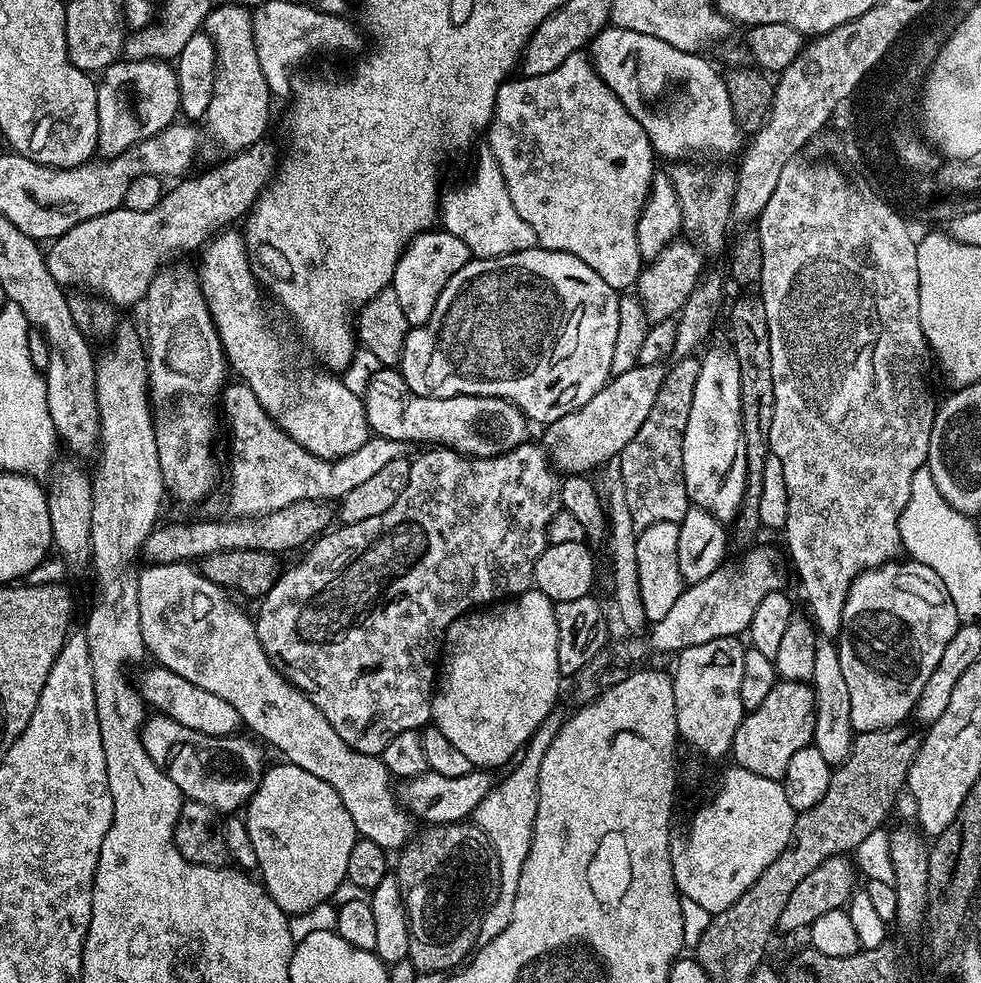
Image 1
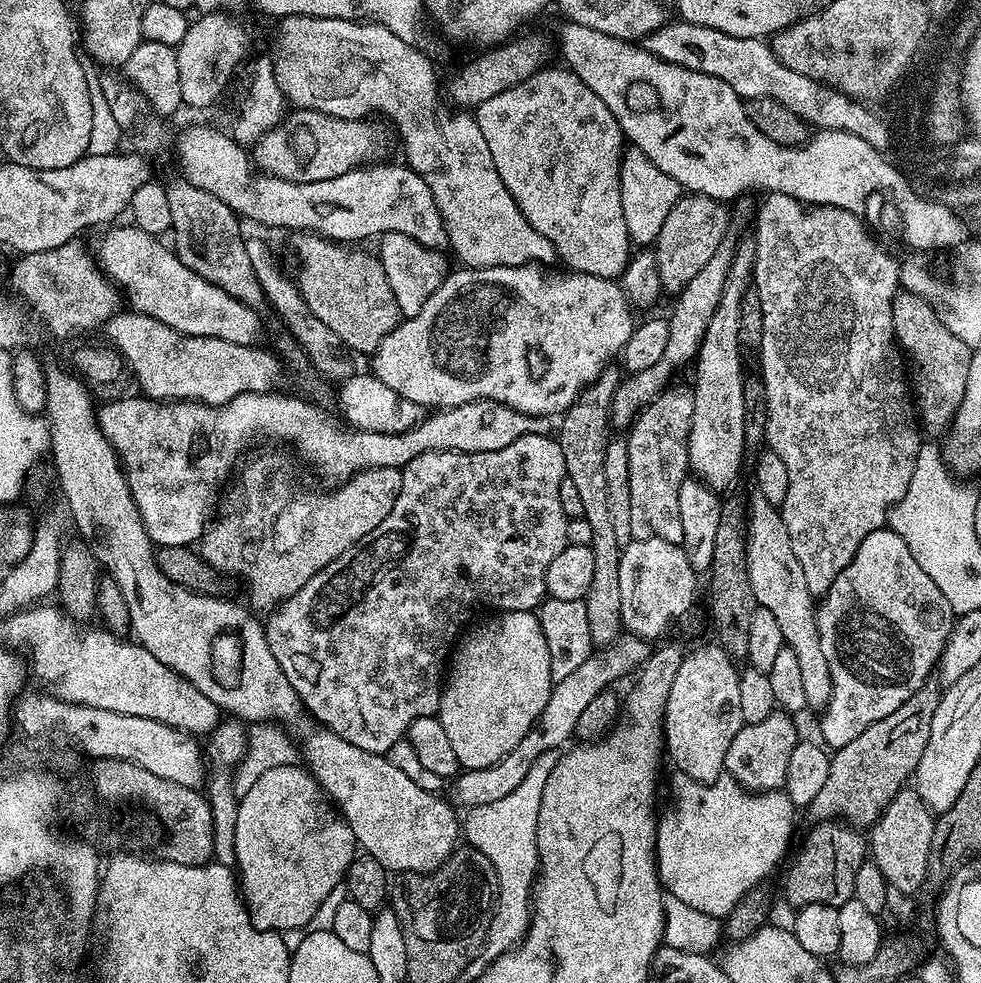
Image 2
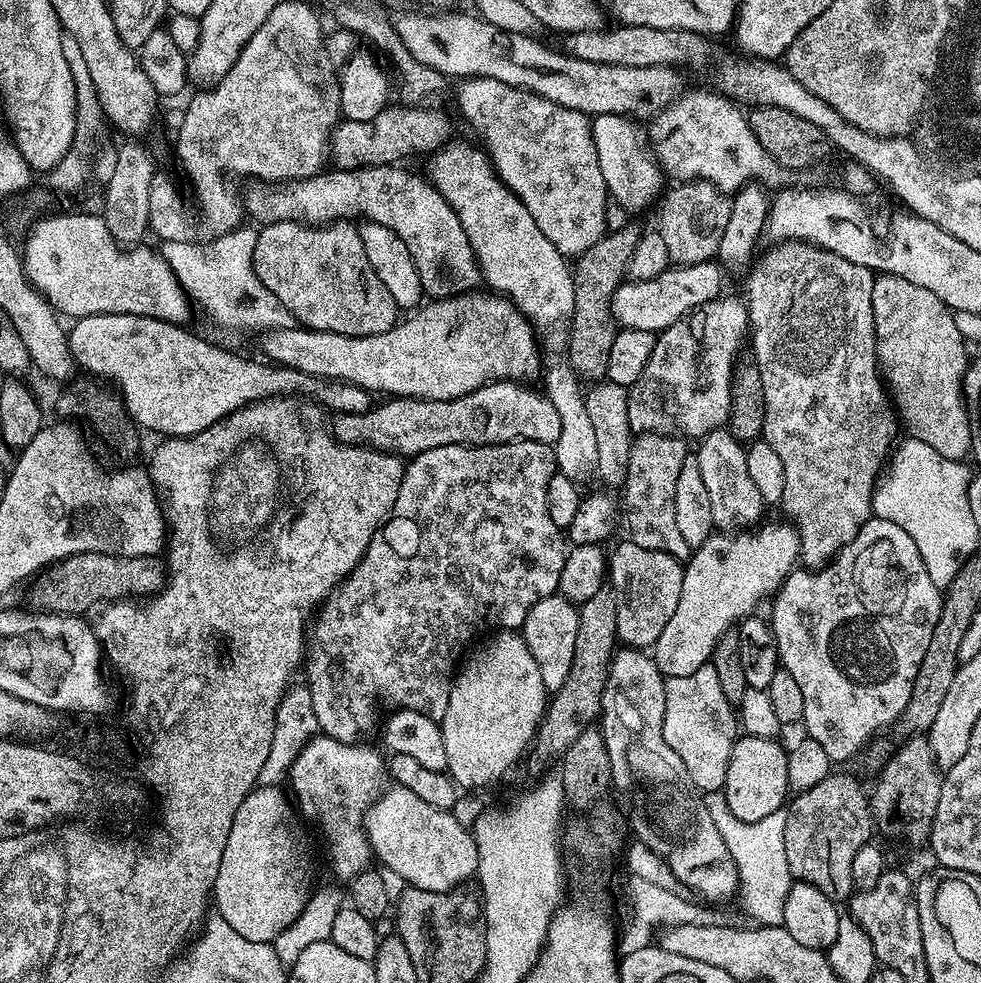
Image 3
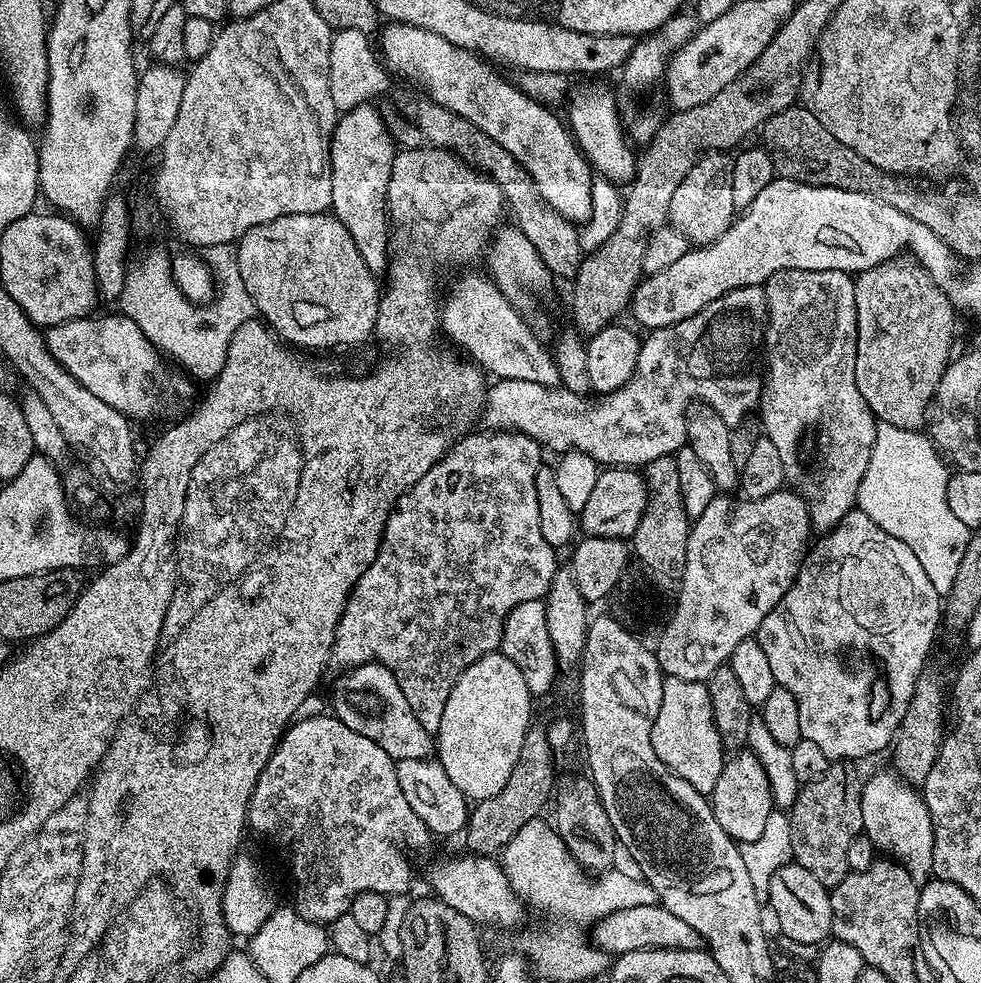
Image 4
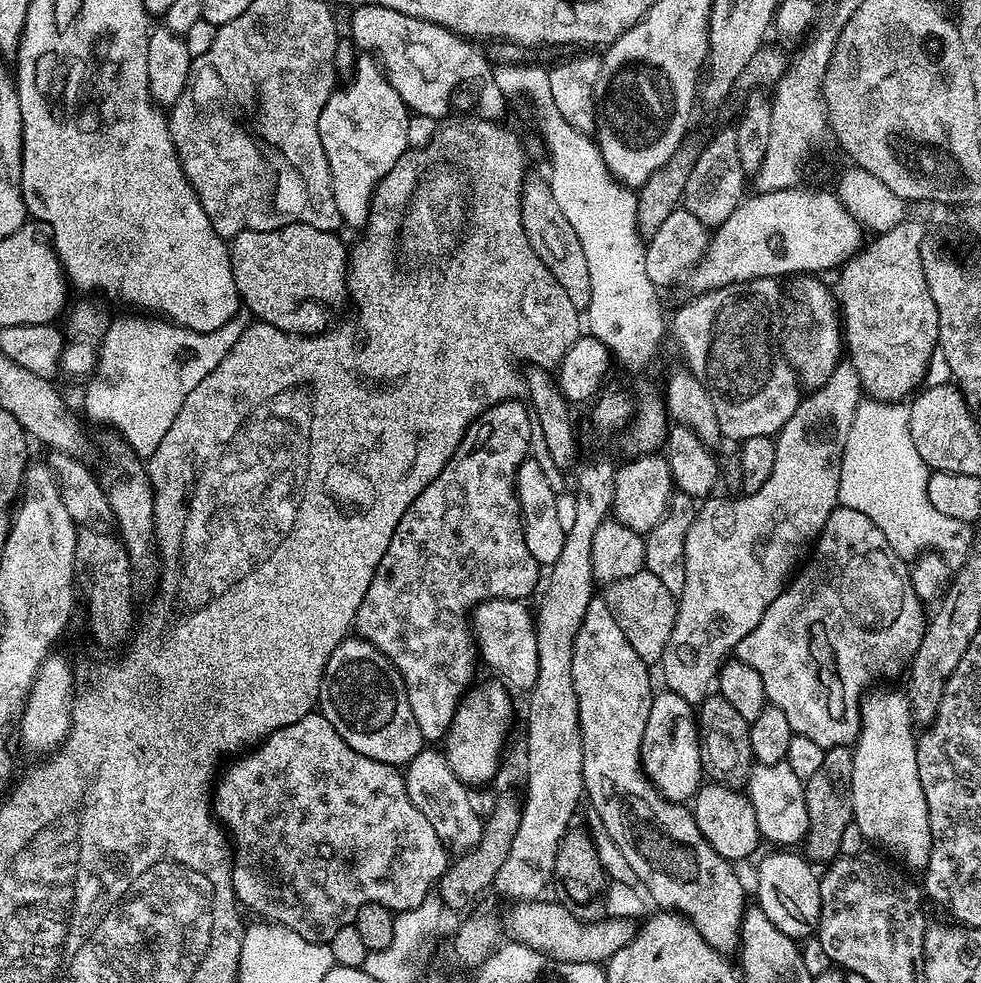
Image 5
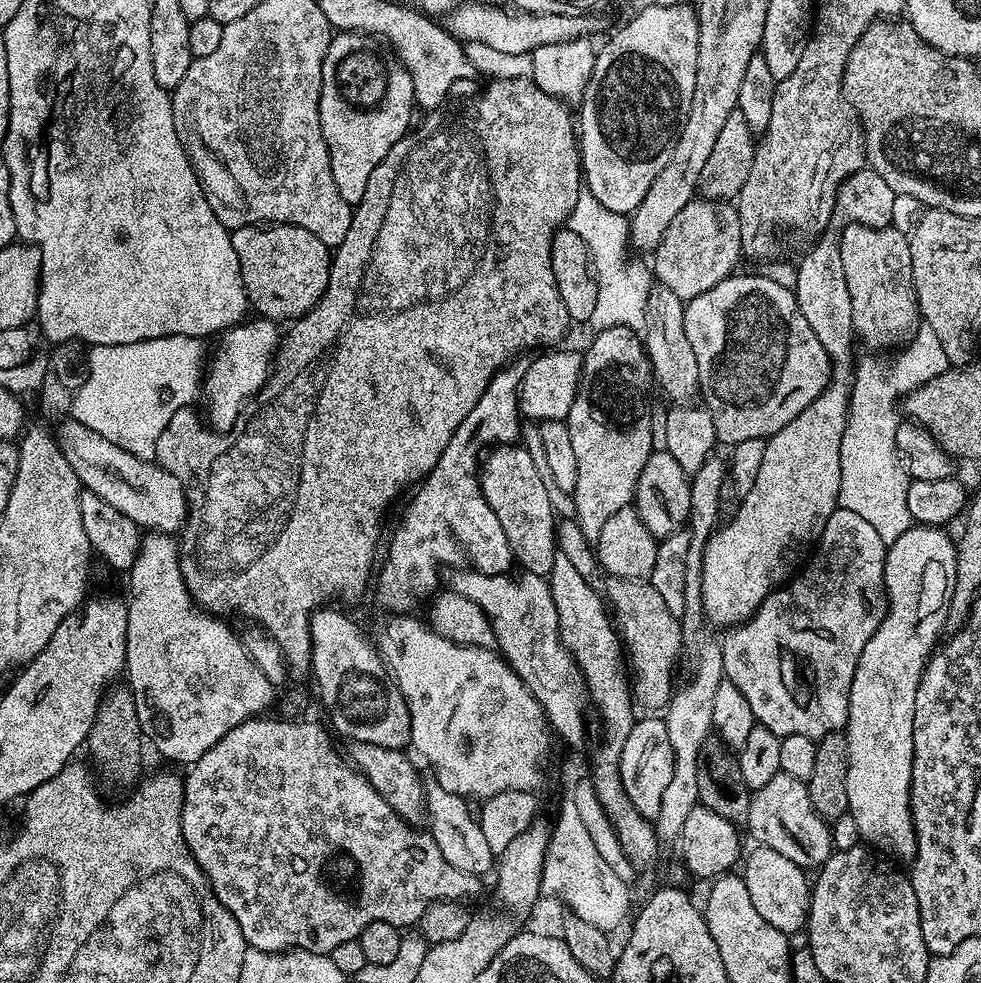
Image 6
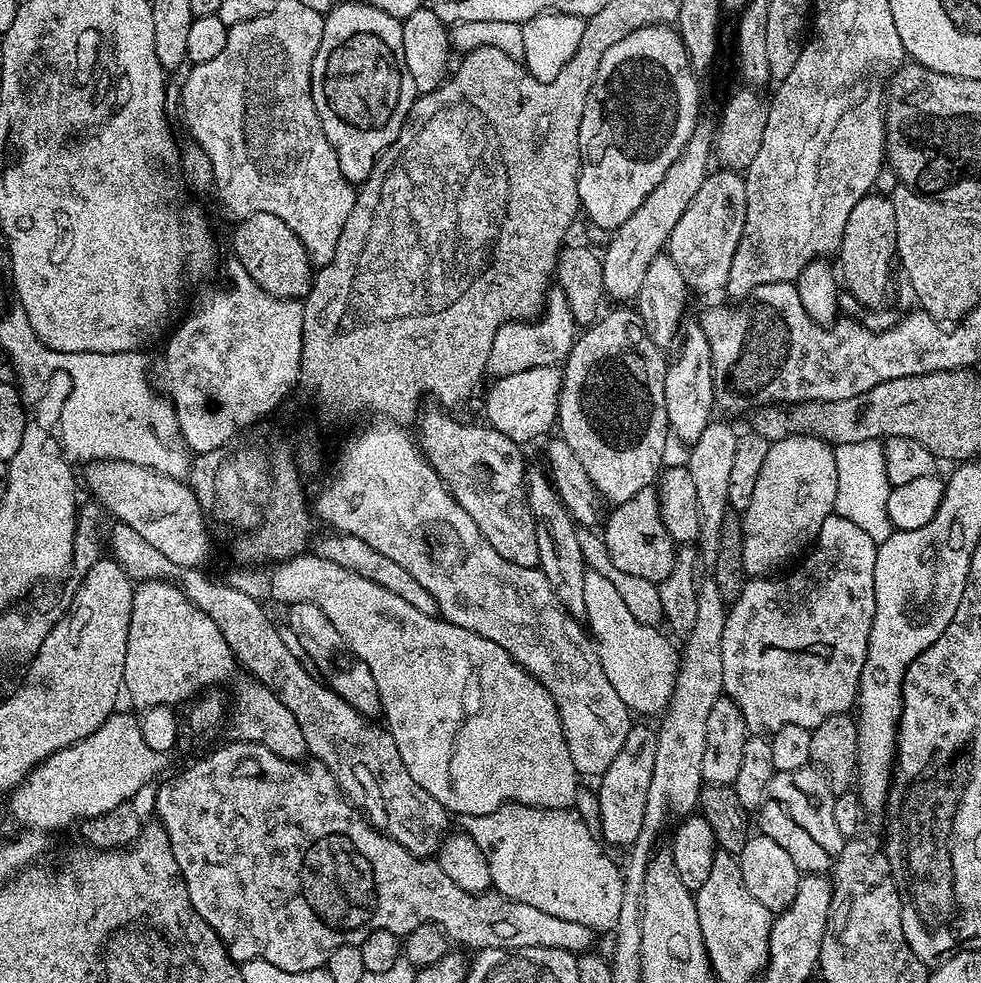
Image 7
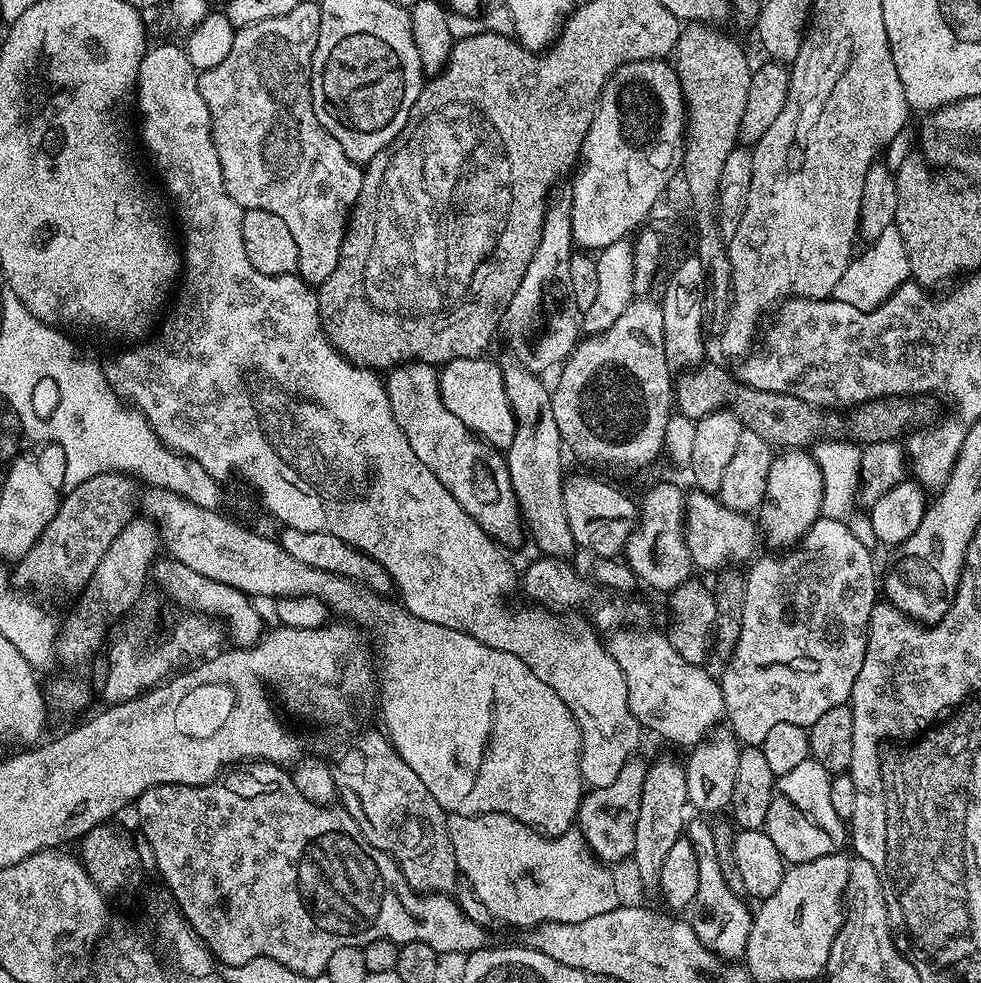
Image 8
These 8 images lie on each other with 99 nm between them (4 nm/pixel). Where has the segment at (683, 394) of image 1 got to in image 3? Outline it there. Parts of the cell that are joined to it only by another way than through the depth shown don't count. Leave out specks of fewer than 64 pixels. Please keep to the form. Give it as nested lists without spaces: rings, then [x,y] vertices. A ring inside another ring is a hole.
[[[649,432],[632,441],[630,466],[622,489],[622,512],[628,515],[627,535],[646,550],[660,550],[675,560],[687,561],[690,549],[678,531],[674,514],[674,489],[678,487],[678,474],[690,454],[689,441],[676,434]]]

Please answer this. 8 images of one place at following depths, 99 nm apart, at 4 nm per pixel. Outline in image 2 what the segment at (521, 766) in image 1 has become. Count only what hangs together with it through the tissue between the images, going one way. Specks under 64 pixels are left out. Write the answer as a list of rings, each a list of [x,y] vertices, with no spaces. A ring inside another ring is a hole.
[[[546,750],[546,754],[538,754],[534,761],[534,766],[522,778],[522,782],[510,794],[489,802],[487,806],[474,806],[467,809],[462,816],[462,836],[471,847],[477,848],[484,854],[496,875],[494,885],[495,895],[498,897],[498,911],[491,921],[490,928],[494,933],[500,935],[500,952],[508,952],[516,947],[524,935],[528,933],[528,922],[530,919],[530,909],[532,907],[532,890],[538,879],[538,869],[540,867],[540,855],[538,854],[538,806],[542,806],[542,790],[546,790],[546,778],[550,778],[550,772],[559,762],[561,753],[557,750]]]

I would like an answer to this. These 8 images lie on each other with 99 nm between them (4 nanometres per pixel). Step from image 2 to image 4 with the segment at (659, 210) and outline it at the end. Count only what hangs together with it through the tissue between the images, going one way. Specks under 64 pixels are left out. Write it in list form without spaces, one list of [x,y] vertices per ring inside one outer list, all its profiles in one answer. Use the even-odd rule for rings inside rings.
[[[580,88],[575,92],[576,89],[567,101],[568,116],[566,115],[573,140],[583,152],[584,159],[603,179],[611,180],[617,186],[627,185],[636,176],[638,156],[635,151],[632,153],[633,145],[626,135],[613,97],[608,97],[600,88]]]

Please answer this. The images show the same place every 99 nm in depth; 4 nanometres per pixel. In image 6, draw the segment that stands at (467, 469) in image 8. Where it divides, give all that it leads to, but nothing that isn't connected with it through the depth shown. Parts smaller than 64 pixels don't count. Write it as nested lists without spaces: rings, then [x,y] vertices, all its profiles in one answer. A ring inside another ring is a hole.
[[[519,443],[493,447],[483,457],[479,474],[482,494],[486,502],[490,502],[494,514],[498,514],[502,530],[506,530],[506,542],[510,542],[515,563],[521,564],[519,567],[523,571],[547,578],[557,554],[558,517],[552,511],[549,495],[530,454]]]

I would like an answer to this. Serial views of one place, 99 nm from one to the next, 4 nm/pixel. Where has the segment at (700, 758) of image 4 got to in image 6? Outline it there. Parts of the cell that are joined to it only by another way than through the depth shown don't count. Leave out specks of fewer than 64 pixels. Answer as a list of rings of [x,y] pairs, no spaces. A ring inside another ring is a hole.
[[[656,714],[637,719],[630,734],[626,734],[626,746],[620,755],[620,777],[630,802],[646,818],[654,818],[662,806],[662,794],[674,775],[674,750],[670,748],[670,734],[666,734],[666,722]]]

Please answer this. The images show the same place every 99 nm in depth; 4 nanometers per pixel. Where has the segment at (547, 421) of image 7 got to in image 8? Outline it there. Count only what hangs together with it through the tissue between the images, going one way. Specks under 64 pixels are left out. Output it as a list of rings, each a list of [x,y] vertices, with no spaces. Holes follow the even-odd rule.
[[[463,356],[443,365],[438,372],[440,397],[446,410],[461,420],[470,432],[475,432],[484,443],[497,450],[507,450],[510,442],[514,442],[516,420],[508,410],[504,372],[499,363],[496,365],[494,361],[484,359],[488,358]]]

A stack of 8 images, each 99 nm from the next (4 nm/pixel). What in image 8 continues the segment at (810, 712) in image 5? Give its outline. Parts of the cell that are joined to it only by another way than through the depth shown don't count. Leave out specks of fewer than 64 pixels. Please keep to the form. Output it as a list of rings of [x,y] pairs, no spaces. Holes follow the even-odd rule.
[[[821,515],[820,519],[814,522],[814,526],[810,526],[810,530],[799,544],[783,554],[768,555],[772,556],[762,557],[763,555],[761,555],[759,558],[753,559],[747,569],[744,577],[745,606],[742,611],[742,632],[739,635],[733,656],[723,665],[724,676],[719,677],[727,727],[744,746],[761,744],[766,738],[766,733],[773,726],[778,726],[778,722],[794,722],[794,726],[808,728],[814,722],[818,722],[818,718],[822,718],[822,714],[826,714],[826,710],[834,710],[834,706],[842,706],[851,701],[854,678],[858,678],[858,670],[862,670],[862,658],[866,658],[870,614],[878,602],[878,572],[876,576],[876,568],[872,565],[873,553],[866,546],[862,546],[862,542],[858,542],[858,538],[854,538],[854,534],[849,530],[845,521],[832,520],[829,516]]]

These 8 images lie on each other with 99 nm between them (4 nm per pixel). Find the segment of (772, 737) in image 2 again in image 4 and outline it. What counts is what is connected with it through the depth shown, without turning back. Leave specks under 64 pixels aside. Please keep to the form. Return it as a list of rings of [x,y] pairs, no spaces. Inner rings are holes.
[[[740,750],[733,758],[725,759],[722,774],[718,774],[718,786],[710,793],[710,803],[714,810],[714,818],[718,818],[718,826],[726,830],[732,840],[740,844],[758,842],[762,838],[762,830],[766,830],[766,822],[774,811],[770,782],[766,778],[766,770],[762,762],[753,752]]]

